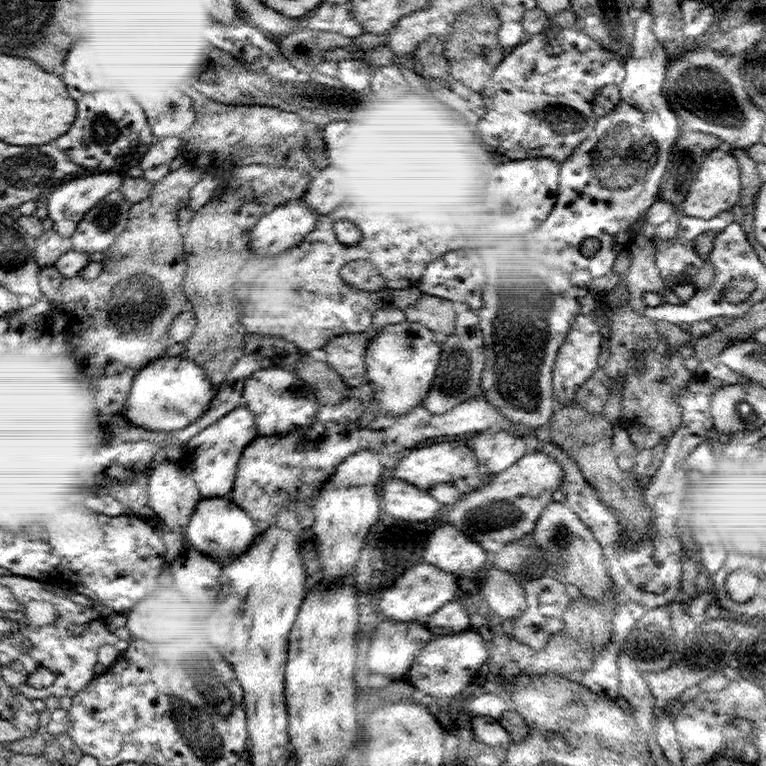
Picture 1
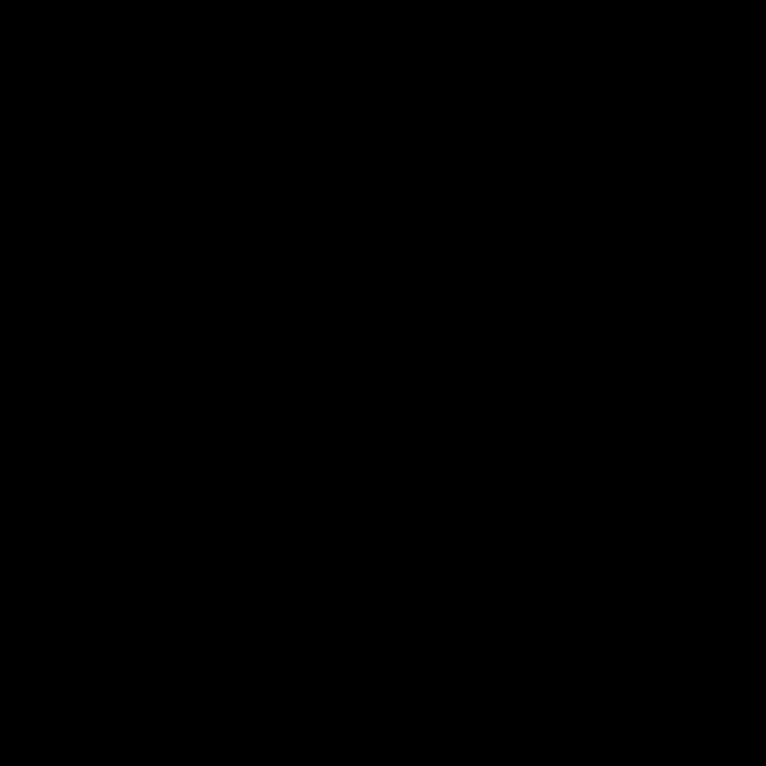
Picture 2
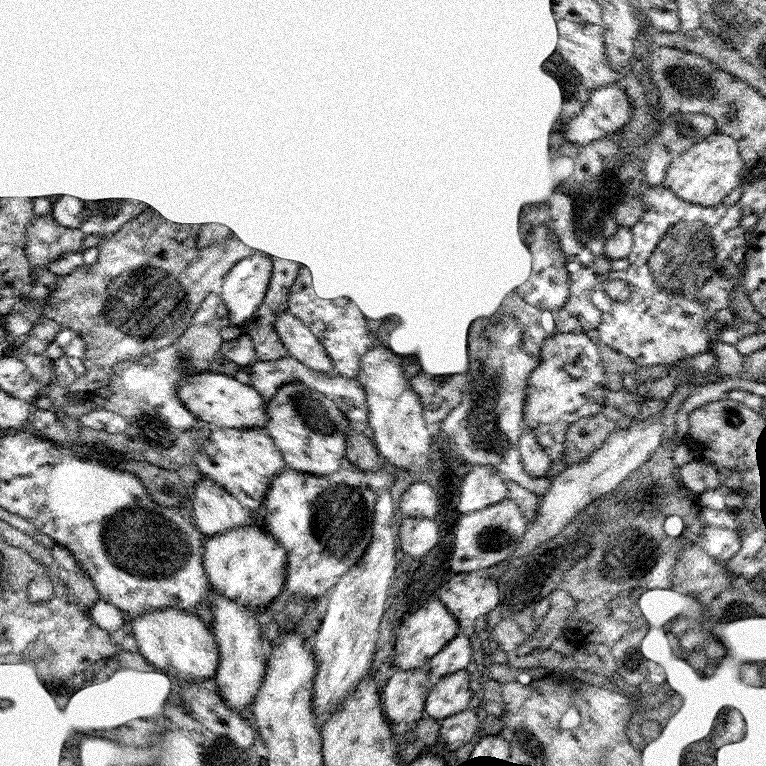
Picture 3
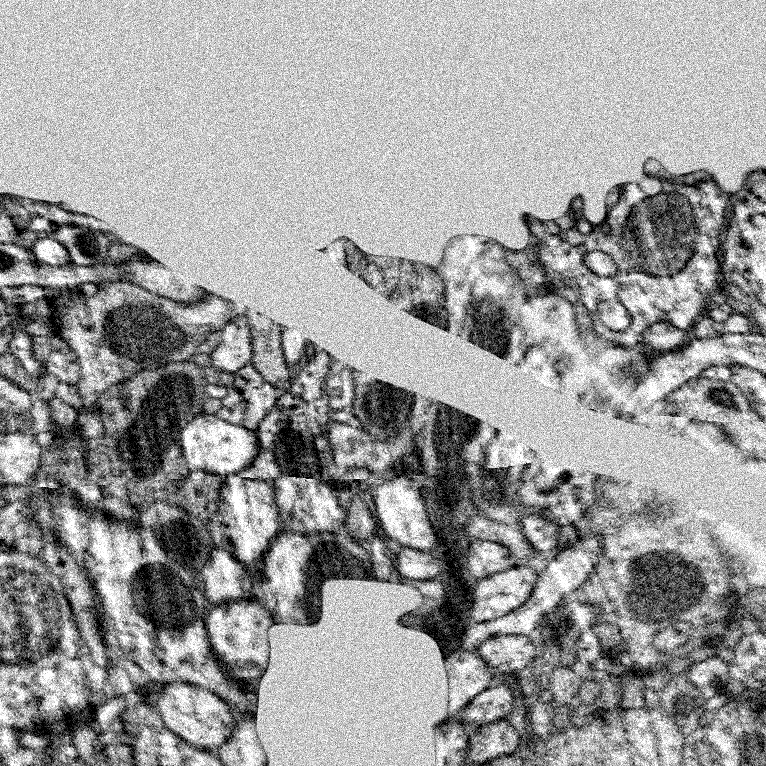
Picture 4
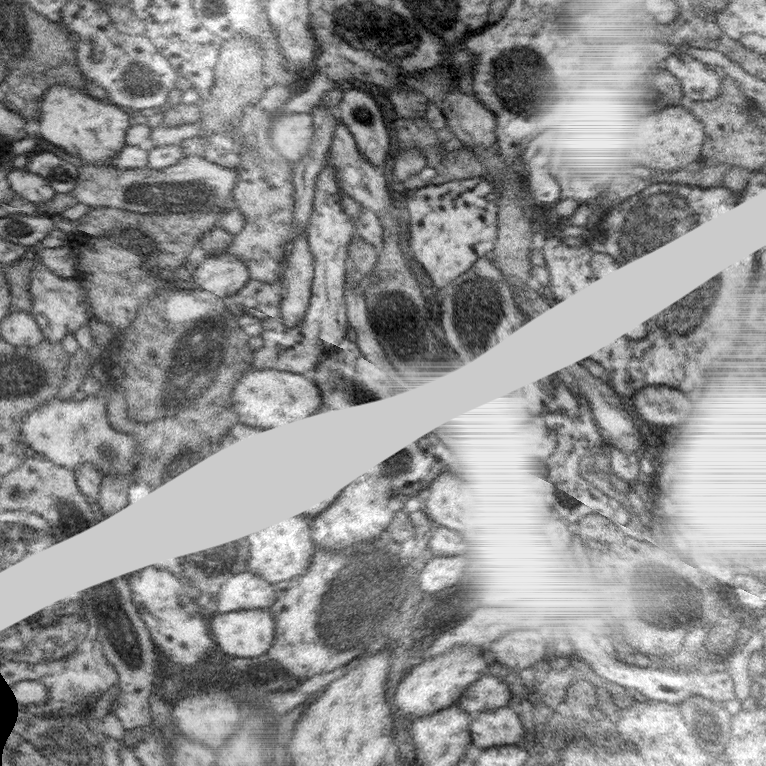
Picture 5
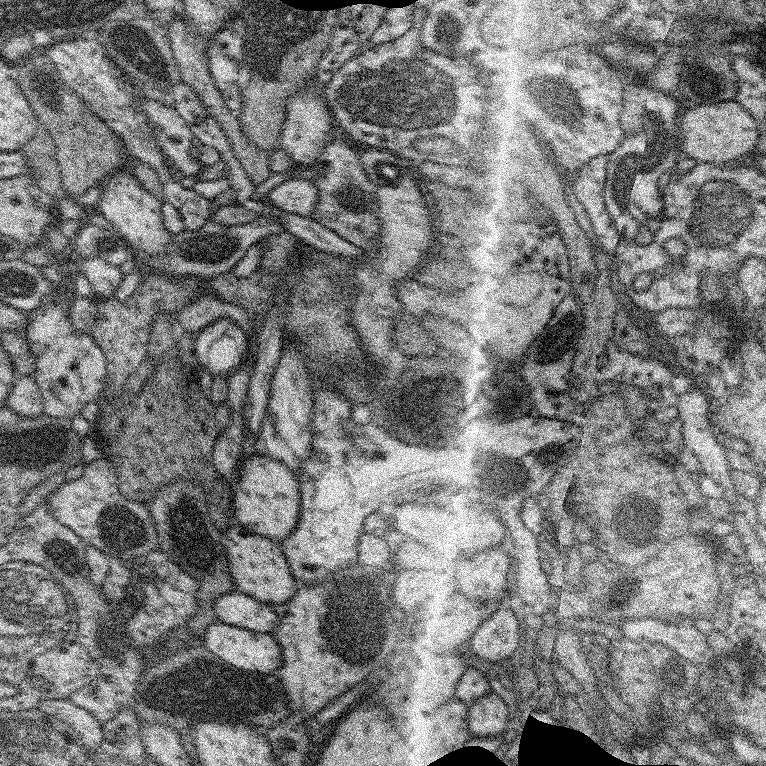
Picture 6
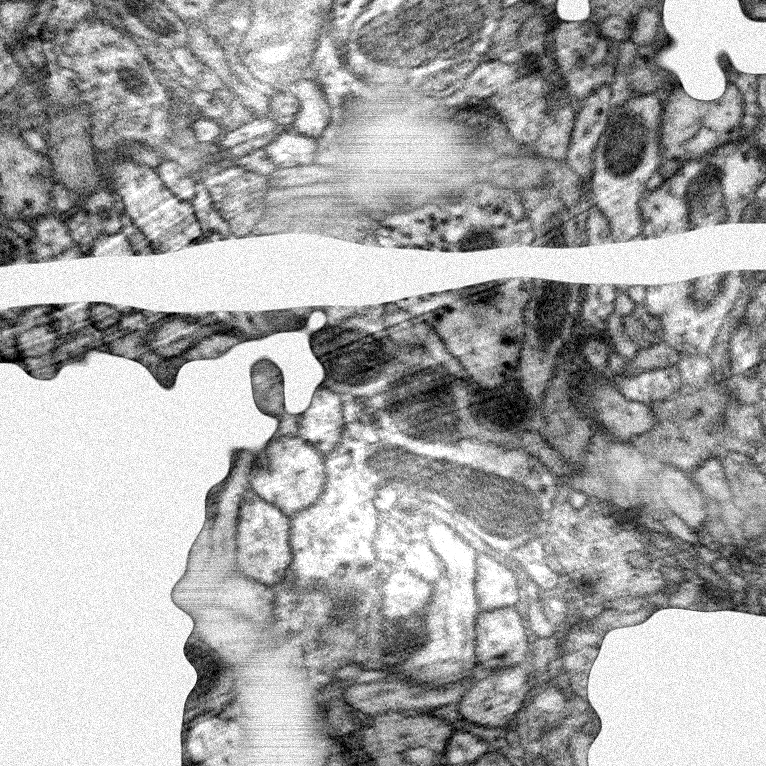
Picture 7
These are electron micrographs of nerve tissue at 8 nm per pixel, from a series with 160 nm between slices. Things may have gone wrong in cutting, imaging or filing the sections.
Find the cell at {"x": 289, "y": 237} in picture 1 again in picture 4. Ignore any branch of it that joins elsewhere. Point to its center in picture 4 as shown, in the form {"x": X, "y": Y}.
{"x": 234, "y": 355}

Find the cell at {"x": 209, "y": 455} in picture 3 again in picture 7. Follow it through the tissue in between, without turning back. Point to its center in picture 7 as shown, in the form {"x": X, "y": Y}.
{"x": 263, "y": 531}

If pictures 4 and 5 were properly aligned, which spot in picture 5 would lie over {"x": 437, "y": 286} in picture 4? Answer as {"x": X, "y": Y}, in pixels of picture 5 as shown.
{"x": 412, "y": 274}

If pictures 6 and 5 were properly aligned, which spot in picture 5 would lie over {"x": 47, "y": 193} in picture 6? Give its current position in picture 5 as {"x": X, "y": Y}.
{"x": 4, "y": 133}

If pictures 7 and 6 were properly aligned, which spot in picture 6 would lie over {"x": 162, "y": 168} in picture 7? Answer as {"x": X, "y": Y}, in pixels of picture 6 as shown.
{"x": 165, "y": 210}

